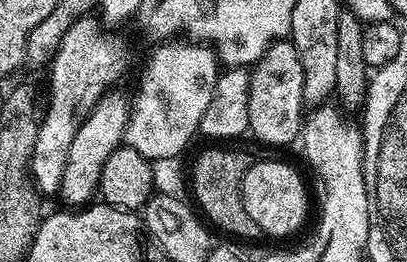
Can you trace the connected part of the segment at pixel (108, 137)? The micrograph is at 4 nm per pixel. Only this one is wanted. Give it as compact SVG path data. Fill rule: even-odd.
M109 89L94 105L94 109L82 121L78 133L74 133L74 142L70 145L70 154L66 157L66 173L62 175L59 198L64 198L68 205L84 205L97 194L102 169L106 157L120 150L124 143L124 134L128 128L128 119L132 116L132 103L117 89Z

